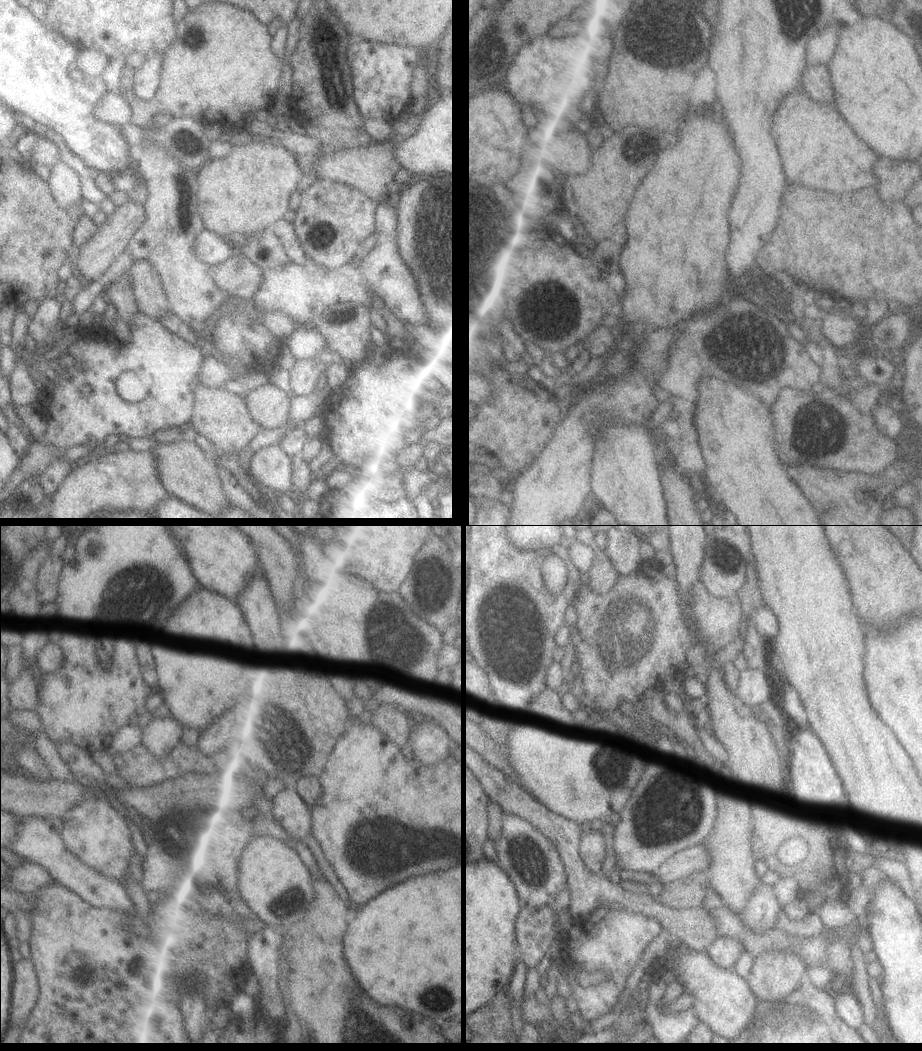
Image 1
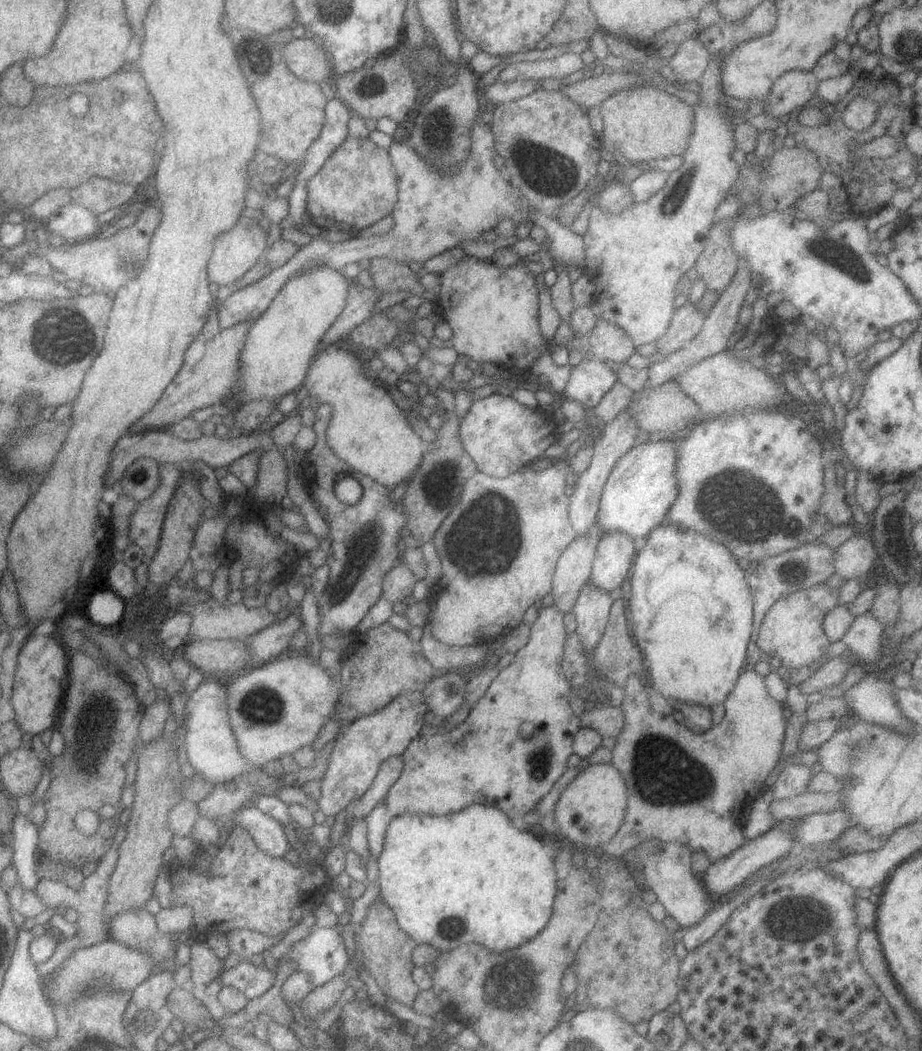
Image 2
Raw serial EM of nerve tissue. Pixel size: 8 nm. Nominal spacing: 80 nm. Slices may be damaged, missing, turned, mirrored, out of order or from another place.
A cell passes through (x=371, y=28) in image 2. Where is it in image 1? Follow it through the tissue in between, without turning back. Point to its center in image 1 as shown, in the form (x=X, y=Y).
(x=554, y=75)

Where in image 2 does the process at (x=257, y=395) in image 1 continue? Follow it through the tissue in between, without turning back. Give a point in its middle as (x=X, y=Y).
(x=608, y=342)

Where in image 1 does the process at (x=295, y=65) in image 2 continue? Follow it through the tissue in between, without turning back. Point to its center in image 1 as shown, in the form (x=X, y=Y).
(x=569, y=153)

